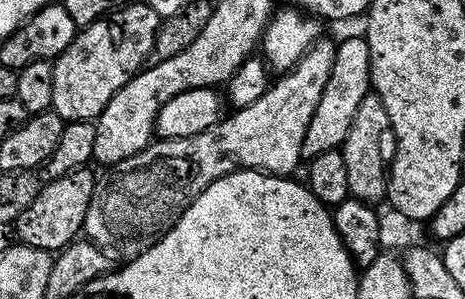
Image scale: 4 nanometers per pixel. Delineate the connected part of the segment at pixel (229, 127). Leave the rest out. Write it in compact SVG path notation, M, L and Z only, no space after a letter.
M328 38L319 39L309 47L308 52L301 57L301 60L296 66L289 69L288 72L278 75L276 79L272 81L271 86L266 88L265 92L259 98L255 98L255 102L251 102L251 106L230 111L230 116L228 113L224 118L218 120L216 124L212 124L210 128L203 130L199 134L191 134L187 138L171 138L170 140L154 139L146 148L139 150L139 154L131 154L131 158L123 158L123 162L108 165L108 167L102 171L105 173L103 173L102 176L98 175L96 177L93 193L91 194L91 206L87 206L87 214L85 215L84 235L95 246L102 248L103 251L112 254L114 257L122 256L120 259L128 262L134 260L139 254L146 252L146 250L181 217L187 205L203 190L207 190L207 186L211 186L211 182L215 182L219 178L223 178L232 172L242 170L270 172L273 176L292 177L294 173L296 173L293 171L296 170L297 163L302 163L303 157L301 151L303 150L303 138L307 134L307 126L311 126L311 114L315 114L315 106L319 106L319 98L323 98L323 86L327 84L327 78L331 76L331 62L334 60L334 41L332 39L329 41Z

